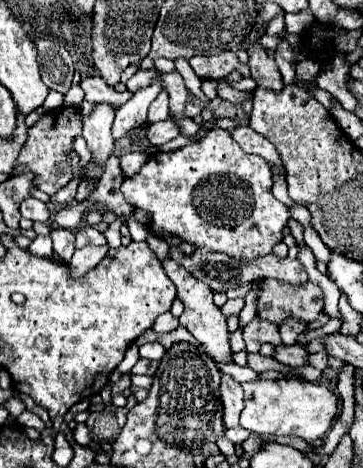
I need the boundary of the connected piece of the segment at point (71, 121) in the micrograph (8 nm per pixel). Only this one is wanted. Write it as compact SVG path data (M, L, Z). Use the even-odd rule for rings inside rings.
M58 108L54 112L48 112L28 130L28 140L24 142L16 164L24 164L26 170L38 176L38 188L42 192L56 194L64 184L72 180L72 168L68 166L68 152L72 150L72 142L80 132L82 132L82 122L78 110ZM58 166L62 166L60 174L56 172Z

